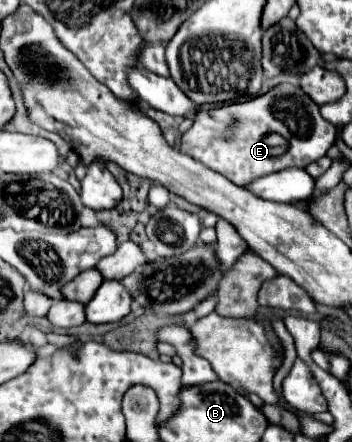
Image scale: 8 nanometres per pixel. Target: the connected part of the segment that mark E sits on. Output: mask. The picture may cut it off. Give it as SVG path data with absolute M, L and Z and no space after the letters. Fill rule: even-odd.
M280 83L264 95L238 103L234 119L246 131L218 131L218 107L200 111L194 125L182 135L180 151L226 175L236 185L246 185L260 175L286 167L306 167L324 157L336 137L332 123L320 115L320 105L312 103L312 99L292 83Z

